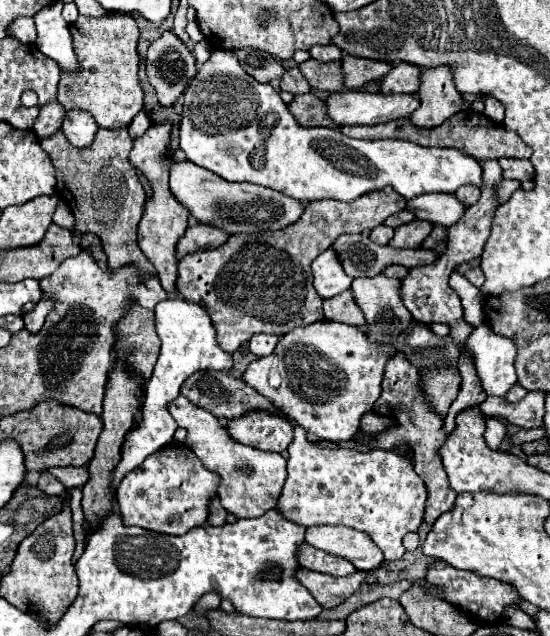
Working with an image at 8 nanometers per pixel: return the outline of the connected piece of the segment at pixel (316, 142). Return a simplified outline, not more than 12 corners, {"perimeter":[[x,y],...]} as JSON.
{"perimeter":[[214,50],[184,92],[180,148],[300,202],[392,184],[484,184],[480,162],[300,126]]}

